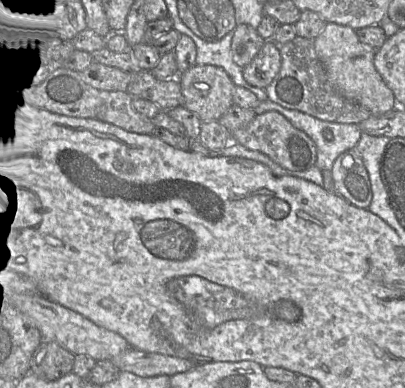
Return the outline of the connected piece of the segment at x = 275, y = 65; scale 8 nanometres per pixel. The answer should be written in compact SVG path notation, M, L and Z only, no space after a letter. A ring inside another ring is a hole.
M266 40L254 59L243 68L243 77L250 85L265 89L273 82L281 68L279 47L273 40Z

